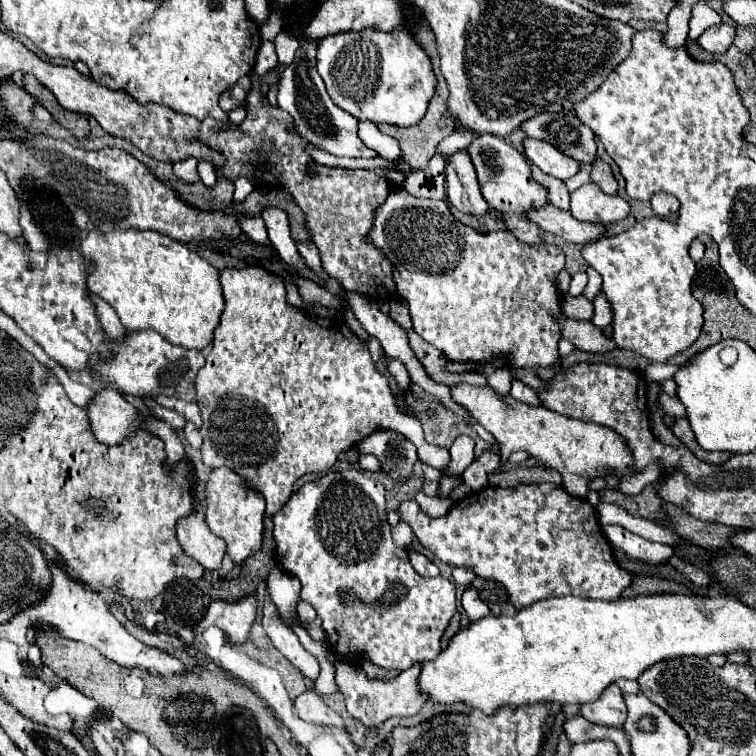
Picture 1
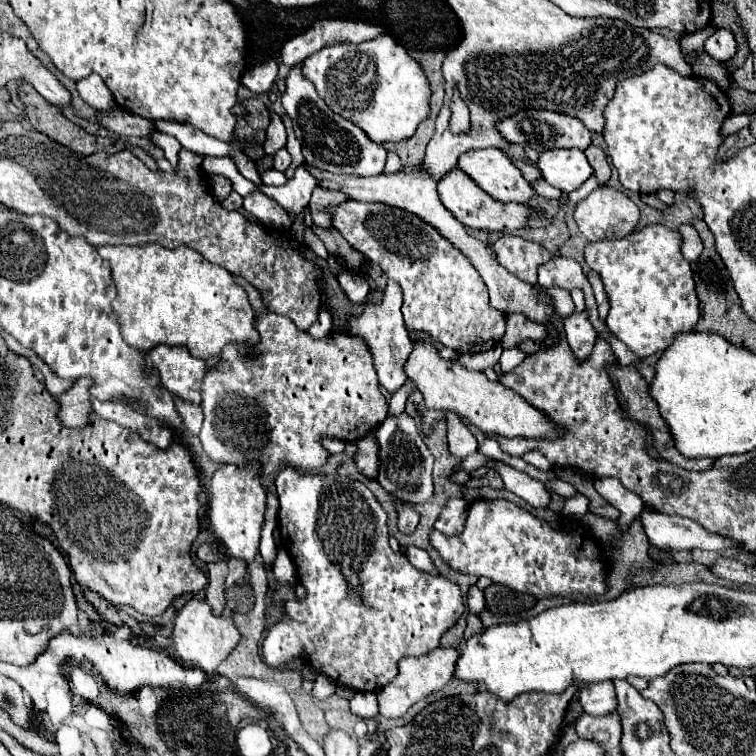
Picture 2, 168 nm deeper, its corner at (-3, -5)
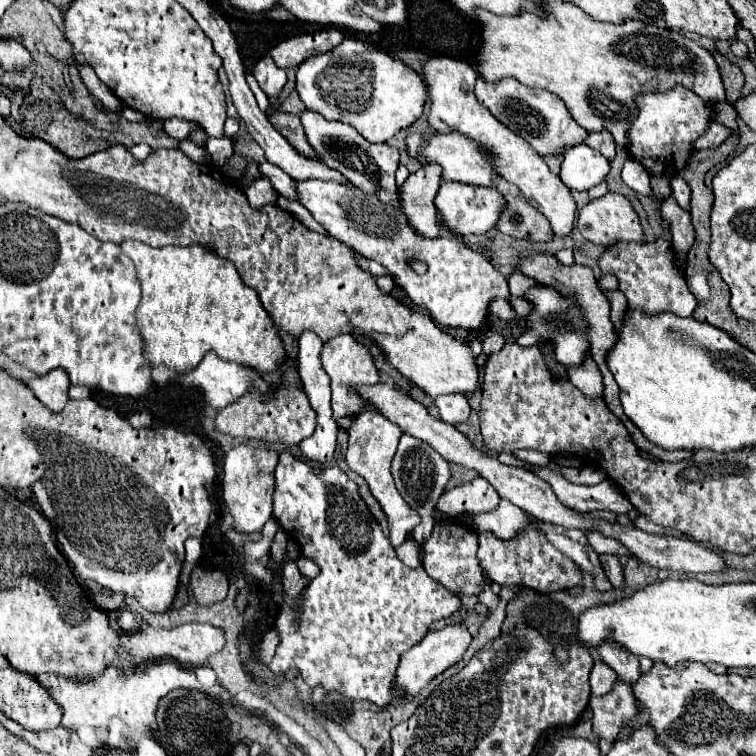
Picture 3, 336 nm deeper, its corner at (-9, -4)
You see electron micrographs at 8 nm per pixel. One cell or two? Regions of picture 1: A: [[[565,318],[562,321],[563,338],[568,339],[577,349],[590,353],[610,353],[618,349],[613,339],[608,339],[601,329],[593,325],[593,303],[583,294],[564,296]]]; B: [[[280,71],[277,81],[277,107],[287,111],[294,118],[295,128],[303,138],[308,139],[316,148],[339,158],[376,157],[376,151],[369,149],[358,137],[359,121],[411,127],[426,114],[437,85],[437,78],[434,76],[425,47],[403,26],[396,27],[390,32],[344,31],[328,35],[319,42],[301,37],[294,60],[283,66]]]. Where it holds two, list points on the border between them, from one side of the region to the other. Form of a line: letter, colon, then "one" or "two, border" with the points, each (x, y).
A: two, border (565, 316), (578, 319), (590, 322)
B: two, border (318, 42), (316, 67), (327, 94), (339, 107), (359, 120)

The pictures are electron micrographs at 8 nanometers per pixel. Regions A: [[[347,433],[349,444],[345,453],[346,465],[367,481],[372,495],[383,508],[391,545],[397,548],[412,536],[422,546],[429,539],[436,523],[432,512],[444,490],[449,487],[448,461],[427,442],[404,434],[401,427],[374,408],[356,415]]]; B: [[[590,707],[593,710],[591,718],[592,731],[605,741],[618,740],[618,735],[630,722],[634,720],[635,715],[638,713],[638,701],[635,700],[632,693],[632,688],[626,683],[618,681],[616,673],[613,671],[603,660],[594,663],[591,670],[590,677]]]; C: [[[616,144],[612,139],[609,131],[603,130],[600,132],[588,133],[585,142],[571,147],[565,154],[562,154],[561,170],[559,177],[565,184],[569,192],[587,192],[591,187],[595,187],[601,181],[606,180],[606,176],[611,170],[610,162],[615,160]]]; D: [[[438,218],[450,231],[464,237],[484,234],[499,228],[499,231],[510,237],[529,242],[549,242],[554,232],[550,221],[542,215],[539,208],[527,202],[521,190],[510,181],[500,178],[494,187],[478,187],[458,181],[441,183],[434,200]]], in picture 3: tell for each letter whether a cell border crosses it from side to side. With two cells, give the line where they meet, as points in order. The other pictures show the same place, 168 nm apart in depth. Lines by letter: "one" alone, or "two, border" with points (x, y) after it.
A: two, border (404, 434), (398, 440), (389, 469), (396, 490), (420, 516), (420, 523), (412, 535)
B: two, border (617, 680), (607, 694), (600, 697), (591, 696)
C: two, border (584, 144), (598, 151), (609, 162)
D: two, border (493, 187), (498, 190), (506, 202), (505, 209), (497, 223), (498, 227)

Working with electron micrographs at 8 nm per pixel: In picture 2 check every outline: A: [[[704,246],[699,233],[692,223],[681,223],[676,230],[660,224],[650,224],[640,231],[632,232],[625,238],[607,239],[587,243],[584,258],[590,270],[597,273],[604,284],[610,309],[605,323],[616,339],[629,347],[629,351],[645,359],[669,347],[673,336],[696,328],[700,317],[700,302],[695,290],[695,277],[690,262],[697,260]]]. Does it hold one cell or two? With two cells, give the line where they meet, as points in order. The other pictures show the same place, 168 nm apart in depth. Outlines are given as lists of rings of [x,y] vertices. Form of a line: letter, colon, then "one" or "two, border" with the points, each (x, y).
A: two, border (677, 229), (681, 238), (680, 254), (689, 263)

